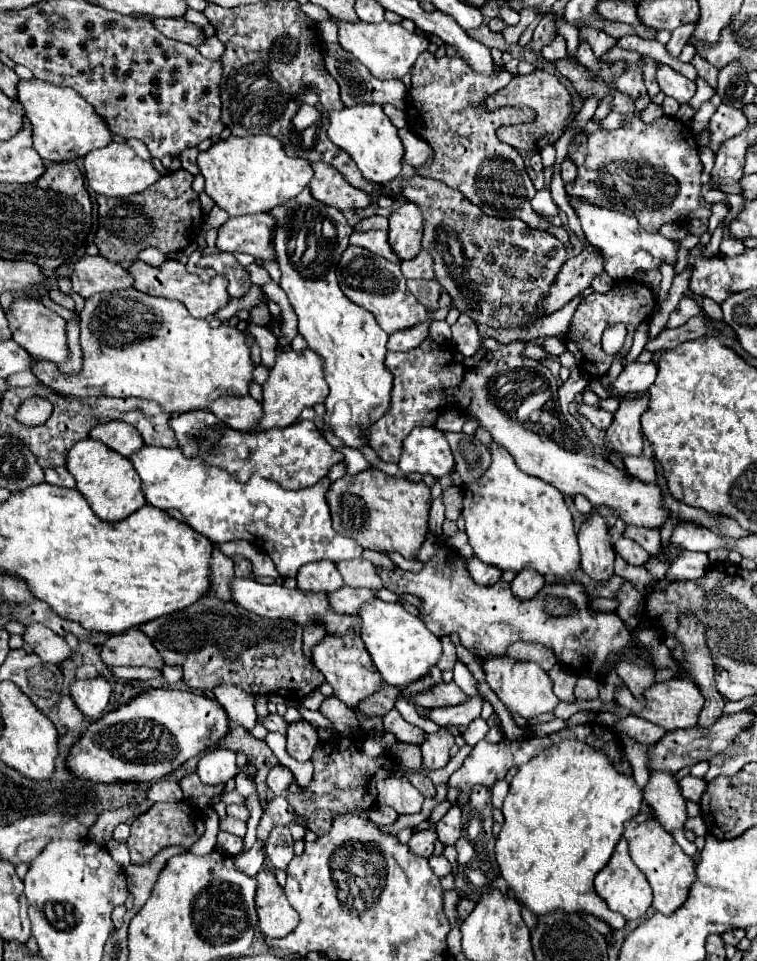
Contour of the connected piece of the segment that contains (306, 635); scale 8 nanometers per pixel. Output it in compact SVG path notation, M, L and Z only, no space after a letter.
M321 624L317 626L309 626L309 628L303 628L303 652L307 658L311 658L311 648L315 646L315 642L325 636L326 632L323 630Z

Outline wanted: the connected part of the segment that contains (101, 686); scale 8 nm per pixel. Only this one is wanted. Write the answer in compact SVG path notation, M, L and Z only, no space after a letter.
M103 676L87 678L87 680L75 680L71 684L71 696L73 696L77 708L89 720L97 720L109 702L111 686Z

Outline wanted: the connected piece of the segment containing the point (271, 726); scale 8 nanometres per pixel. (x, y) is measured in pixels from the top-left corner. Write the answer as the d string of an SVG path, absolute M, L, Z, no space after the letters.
M269 714L269 716L265 716L265 718L259 718L257 724L261 724L263 728L267 728L269 732L279 732L279 734L285 734L285 730L287 730L287 726L289 726L279 714Z

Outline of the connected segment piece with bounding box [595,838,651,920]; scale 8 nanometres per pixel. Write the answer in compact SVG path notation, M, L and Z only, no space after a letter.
M621 838L621 842L617 844L617 848L615 848L611 860L607 862L607 866L595 876L595 892L605 900L609 910L619 912L625 920L641 918L647 912L647 908L651 906L649 882L645 882L645 876L633 864L633 860L629 856L629 850L627 850L625 838Z

